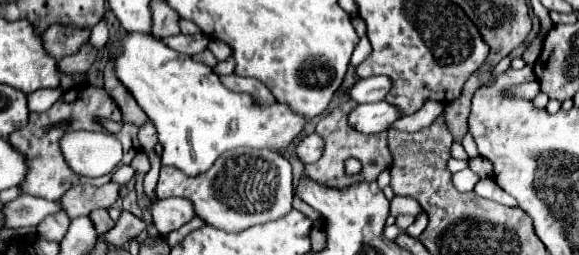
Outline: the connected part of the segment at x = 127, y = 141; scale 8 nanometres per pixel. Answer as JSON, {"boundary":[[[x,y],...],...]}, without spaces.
{"boundary":[[[126,123],[126,125],[122,125],[122,129],[120,129],[120,133],[116,137],[122,141],[122,147],[124,147],[122,165],[128,165],[130,159],[140,151],[140,145],[138,145],[138,127]]]}

